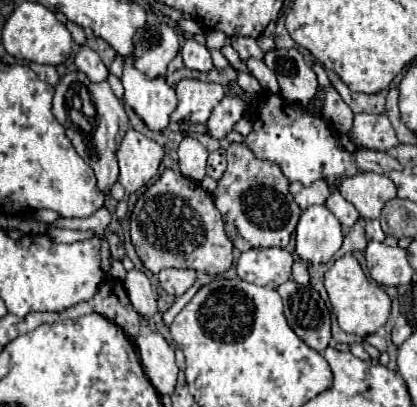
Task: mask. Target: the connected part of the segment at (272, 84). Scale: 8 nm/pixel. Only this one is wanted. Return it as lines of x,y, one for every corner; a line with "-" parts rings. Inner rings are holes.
248,59
248,61
246,61
246,67
248,67
248,71
260,81
260,85
262,85
262,89
264,89
266,93
278,93
278,91
280,91
278,81
276,81
276,75
274,75
262,61
258,61
258,59

